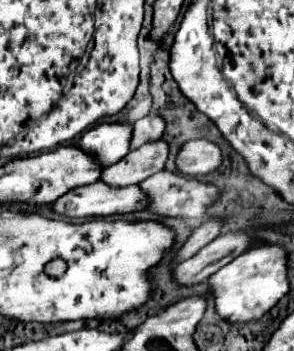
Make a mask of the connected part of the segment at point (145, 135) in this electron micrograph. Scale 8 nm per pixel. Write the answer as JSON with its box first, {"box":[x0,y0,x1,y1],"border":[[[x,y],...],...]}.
{"box":[132,111,166,149],"border":[[[150,111],[146,117],[138,119],[134,123],[134,133],[132,133],[132,149],[138,149],[146,141],[160,139],[166,129],[166,121],[158,117],[156,111]]]}

